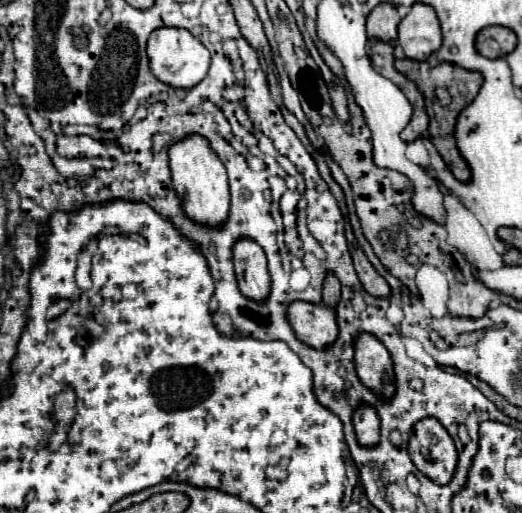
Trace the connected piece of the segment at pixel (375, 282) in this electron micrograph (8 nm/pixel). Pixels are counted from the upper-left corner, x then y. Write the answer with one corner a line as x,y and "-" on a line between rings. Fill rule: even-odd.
351,247
351,257
353,257
353,265
355,271
359,275
359,281
363,283
363,289
373,295
373,297
389,297
391,295
391,287
389,283
373,269
373,265
367,261
365,253
361,247

